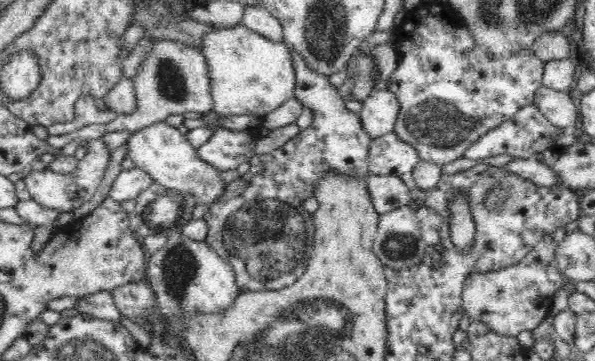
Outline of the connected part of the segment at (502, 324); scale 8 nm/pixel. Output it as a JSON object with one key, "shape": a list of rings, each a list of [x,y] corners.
{"shape":[[[565,227],[546,234],[529,254],[525,254],[525,258],[513,266],[495,272],[469,273],[461,292],[461,307],[471,322],[481,321],[493,332],[509,337],[518,337],[523,330],[535,330],[550,313],[557,290],[566,288],[570,295],[576,291],[575,281],[565,277],[557,266],[557,246],[566,234]]]}

